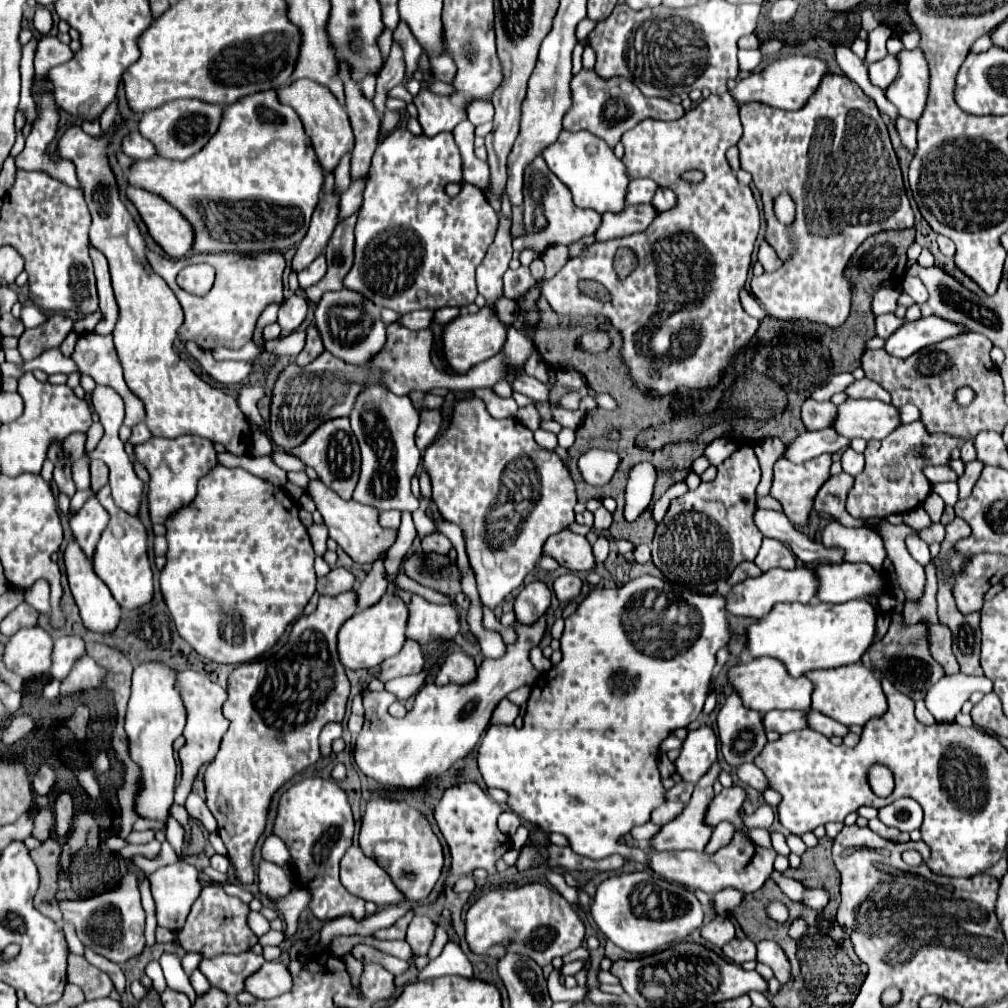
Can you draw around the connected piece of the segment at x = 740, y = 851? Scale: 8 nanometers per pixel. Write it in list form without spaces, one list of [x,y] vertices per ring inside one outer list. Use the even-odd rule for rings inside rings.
[[[739,831],[735,833],[733,841],[719,849],[717,853],[699,853],[699,851],[655,851],[651,847],[643,849],[649,859],[649,869],[667,881],[685,885],[689,889],[703,889],[709,895],[715,895],[717,891],[725,887],[737,887],[743,893],[753,893],[757,891],[771,875],[773,871],[773,861],[775,861],[775,851],[767,851],[753,841],[745,839]],[[691,885],[711,885],[711,887],[691,887]]]

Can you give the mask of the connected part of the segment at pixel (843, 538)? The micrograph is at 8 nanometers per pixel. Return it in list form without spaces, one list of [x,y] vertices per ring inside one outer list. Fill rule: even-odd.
[[[831,521],[821,531],[821,541],[829,547],[845,549],[845,561],[863,561],[877,571],[883,569],[887,553],[881,537],[869,527],[845,527]]]

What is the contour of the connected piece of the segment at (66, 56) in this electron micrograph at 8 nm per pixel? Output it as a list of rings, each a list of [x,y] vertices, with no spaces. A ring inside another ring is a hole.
[[[43,35],[37,47],[37,55],[35,55],[35,75],[41,81],[45,77],[45,73],[49,71],[49,67],[55,65],[63,65],[65,61],[69,61],[73,57],[73,51],[69,49],[69,45],[63,45],[57,37],[51,35]]]

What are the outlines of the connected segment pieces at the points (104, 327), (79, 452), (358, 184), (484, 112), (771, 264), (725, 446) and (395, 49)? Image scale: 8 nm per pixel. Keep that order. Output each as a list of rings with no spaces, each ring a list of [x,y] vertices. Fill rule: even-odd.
[[[91,247],[91,257],[93,257],[93,265],[95,265],[95,277],[97,277],[99,309],[103,313],[103,321],[97,323],[97,327],[93,329],[93,333],[109,335],[109,333],[113,333],[115,323],[119,319],[119,307],[117,307],[117,301],[113,297],[111,279],[109,279],[109,267],[107,267],[105,255],[101,251],[97,251],[97,249]]]
[[[73,433],[69,435],[63,443],[64,457],[72,462],[85,455],[86,434]]]
[[[363,175],[361,179],[353,179],[349,189],[341,195],[341,217],[349,217],[349,213],[355,213],[361,207],[363,201],[363,189],[367,185],[367,175]]]
[[[473,101],[467,105],[467,117],[473,125],[481,125],[493,119],[493,105],[485,103],[485,101]]]
[[[761,241],[757,257],[766,272],[773,272],[783,264],[777,255],[775,255],[773,247],[767,241]]]
[[[715,439],[715,441],[705,449],[703,455],[709,457],[711,465],[719,465],[721,461],[725,461],[725,459],[727,459],[733,451],[737,451],[737,449],[739,449],[739,445],[737,445],[733,439]]]
[[[393,41],[391,45],[391,53],[377,77],[377,95],[373,99],[373,105],[377,111],[385,111],[385,99],[387,99],[387,91],[393,89],[395,85],[399,85],[403,81],[405,75],[405,61],[403,61],[403,49],[397,41]]]

